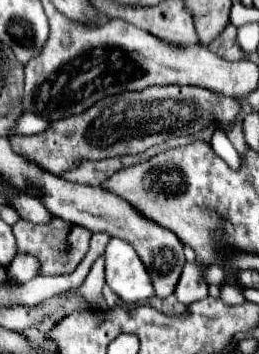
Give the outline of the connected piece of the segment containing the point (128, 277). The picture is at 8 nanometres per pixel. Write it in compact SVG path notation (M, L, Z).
M113 239L105 249L105 279L113 293L125 303L153 297L149 273L143 269L135 249L121 239Z

